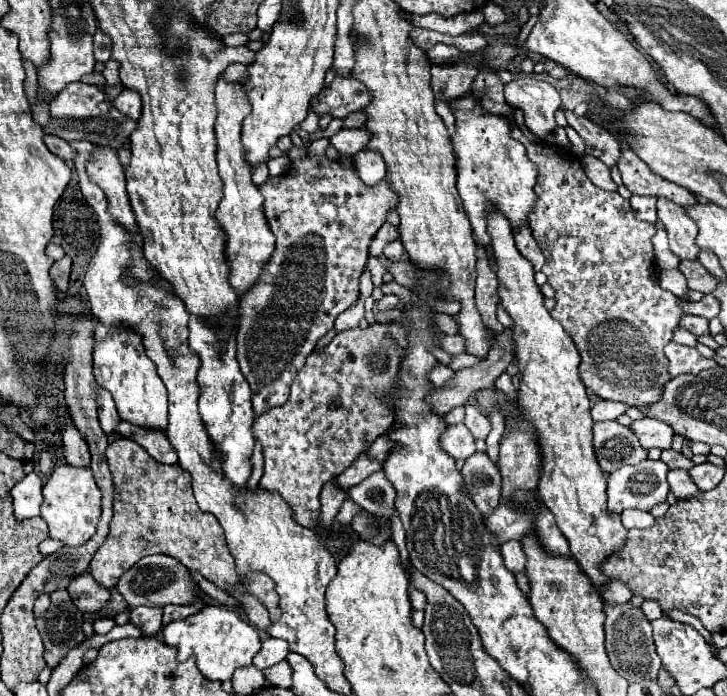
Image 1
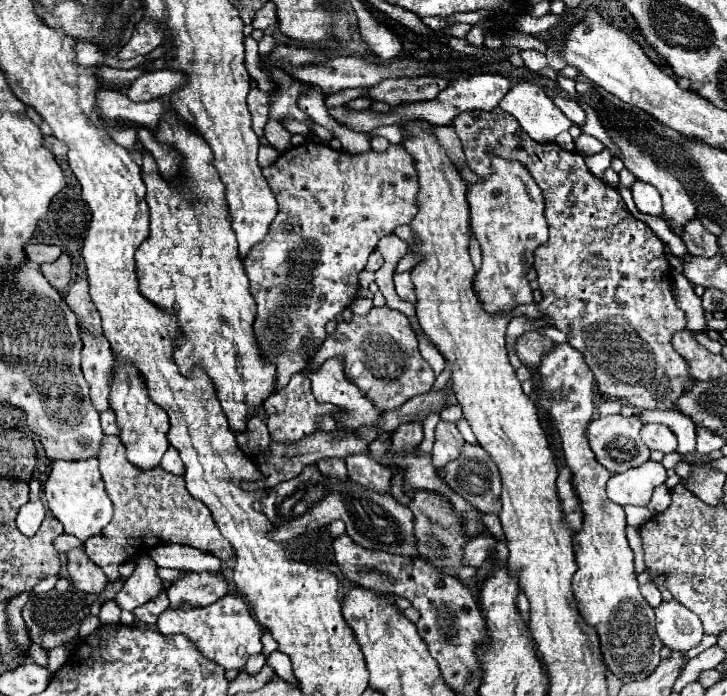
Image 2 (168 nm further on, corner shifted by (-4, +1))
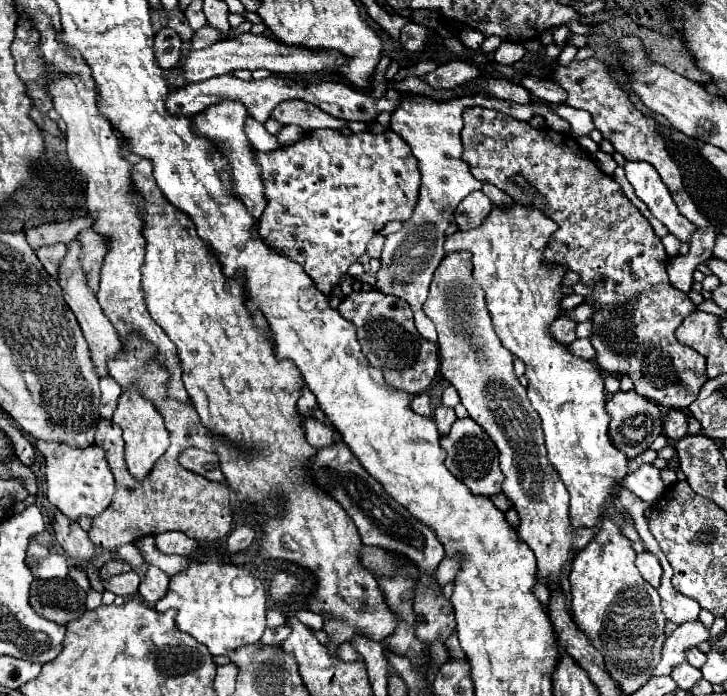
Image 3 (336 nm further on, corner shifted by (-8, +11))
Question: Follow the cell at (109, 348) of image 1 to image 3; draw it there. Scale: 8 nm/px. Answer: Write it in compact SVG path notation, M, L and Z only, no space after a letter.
M128 388L124 390L124 394L120 396L120 402L118 402L118 408L112 416L112 420L122 428L122 438L126 442L124 446L124 462L126 462L126 468L128 472L136 478L136 480L142 480L150 474L150 470L154 468L154 462L166 452L168 444L170 444L170 434L164 426L164 420L160 416L160 412L154 408L152 402L144 400L134 388Z

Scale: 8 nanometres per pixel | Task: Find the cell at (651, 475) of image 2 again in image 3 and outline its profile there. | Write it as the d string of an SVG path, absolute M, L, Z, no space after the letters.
M642 464L638 470L628 472L618 484L632 490L646 504L654 504L664 494L664 482L660 478L660 470L654 468L652 464Z

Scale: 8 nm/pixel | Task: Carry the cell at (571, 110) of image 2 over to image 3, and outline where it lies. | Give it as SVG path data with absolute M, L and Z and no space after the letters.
M526 76L520 80L520 84L526 90L530 90L538 100L542 100L546 104L558 104L566 96L566 92L554 80L538 80L534 76Z

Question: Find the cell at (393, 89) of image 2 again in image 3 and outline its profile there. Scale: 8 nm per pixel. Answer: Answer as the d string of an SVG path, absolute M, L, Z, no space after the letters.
M454 60L448 64L438 66L434 72L426 74L424 80L432 86L432 88L456 88L466 84L468 80L478 78L480 72L476 66L472 66L470 62L462 62L462 60Z

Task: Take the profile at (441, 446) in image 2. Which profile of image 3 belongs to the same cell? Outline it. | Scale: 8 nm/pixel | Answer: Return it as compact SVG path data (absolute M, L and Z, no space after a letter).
M438 406L434 410L434 420L436 420L436 426L440 430L440 434L448 432L448 428L452 426L452 422L456 420L456 414L452 408L446 408L446 406Z

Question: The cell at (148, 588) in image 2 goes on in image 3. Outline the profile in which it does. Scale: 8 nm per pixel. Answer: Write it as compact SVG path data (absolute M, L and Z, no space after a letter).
M130 570L130 572L126 572L126 574L110 576L110 578L106 578L102 584L104 584L104 590L114 592L116 596L130 598L130 596L136 596L136 594L138 594L140 576L138 576L134 570Z

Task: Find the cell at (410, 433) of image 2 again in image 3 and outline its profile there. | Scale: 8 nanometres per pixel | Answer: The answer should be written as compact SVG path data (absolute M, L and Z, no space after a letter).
M430 390L416 394L410 402L410 406L414 408L414 412L422 414L422 416L432 416L432 408L430 408Z

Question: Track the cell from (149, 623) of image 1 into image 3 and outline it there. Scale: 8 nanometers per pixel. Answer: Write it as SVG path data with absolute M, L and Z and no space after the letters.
M148 566L146 574L144 574L142 582L140 582L140 588L138 588L142 600L144 600L146 604L154 606L154 604L166 594L166 590L168 590L168 580L170 580L170 578L168 578L164 572L160 572L160 568Z

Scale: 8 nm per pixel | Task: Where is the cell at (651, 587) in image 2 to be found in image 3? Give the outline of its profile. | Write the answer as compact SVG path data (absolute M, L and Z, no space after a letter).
M644 550L644 552L636 554L636 568L640 570L642 578L644 578L648 584L652 584L654 588L658 588L658 586L660 586L662 566L660 566L658 558L656 558L652 552Z

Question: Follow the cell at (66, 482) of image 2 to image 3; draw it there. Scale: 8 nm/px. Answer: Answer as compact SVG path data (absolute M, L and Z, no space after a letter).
M36 442L36 450L44 456L46 462L46 486L48 486L48 500L60 512L78 520L80 516L98 516L102 514L114 494L114 476L106 462L104 448L92 444L88 448L72 448L60 442Z

